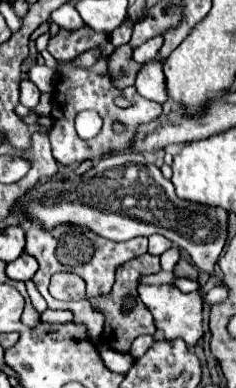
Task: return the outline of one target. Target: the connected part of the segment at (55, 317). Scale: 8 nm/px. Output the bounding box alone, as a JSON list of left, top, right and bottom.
[42,309,74,323]

